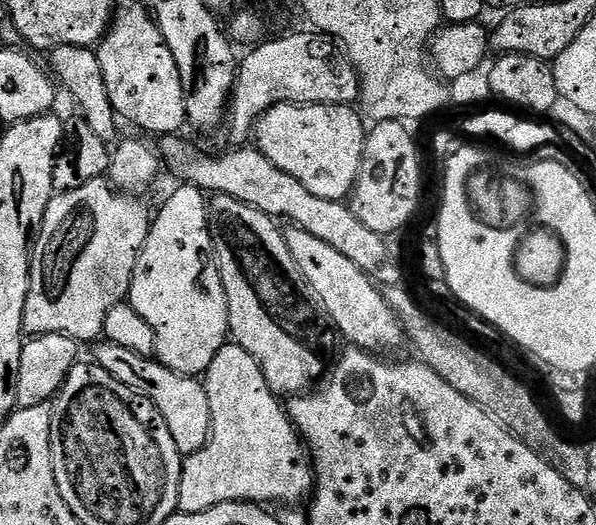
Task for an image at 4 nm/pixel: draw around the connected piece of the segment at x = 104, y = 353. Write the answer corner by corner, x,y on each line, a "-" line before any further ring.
107,340
101,341
96,348
95,365
110,372
114,376
114,380
126,384
126,388
130,388
138,396
150,400
154,404
154,408
158,408
162,420
166,420
166,428
170,428
170,436
174,436
174,444
182,456
193,454
203,448
210,436
212,421
210,420
210,396
206,396
206,388
199,377
174,372
157,362
155,357
143,358
138,352
130,352
130,348
122,348

